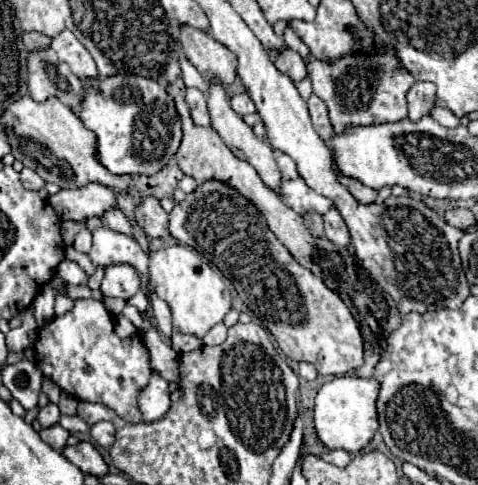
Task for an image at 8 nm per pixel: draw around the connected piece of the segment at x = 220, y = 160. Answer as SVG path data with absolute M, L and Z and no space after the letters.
M177 80L177 84L171 84L169 94L175 100L177 112L181 116L181 124L183 124L183 140L181 146L177 150L177 164L183 170L183 174L193 176L199 184L205 180L221 180L227 182L229 186L237 188L247 200L251 200L257 210L265 216L267 226L271 228L271 232L279 238L279 242L291 252L291 256L305 268L309 268L317 278L321 278L325 282L325 286L333 292L337 292L341 296L341 300L347 304L349 310L353 310L353 314L357 312L357 320L359 320L359 328L365 340L365 362L363 366L357 370L359 376L363 378L371 378L375 374L375 366L379 364L379 360L385 354L387 348L387 338L391 336L391 332L395 332L401 326L401 314L397 310L397 304L393 302L393 298L381 290L369 276L367 272L357 264L355 256L353 256L353 248L351 246L337 246L333 244L329 238L321 236L313 236L311 230L307 228L305 220L301 214L293 212L291 208L287 208L281 200L281 196L277 192L273 192L271 188L267 188L259 174L255 172L255 168L251 164L247 164L245 160L239 160L225 144L223 140L217 136L217 132L213 128L201 128L195 126L191 116L189 116L189 108L183 100L185 96L185 84L183 80Z

